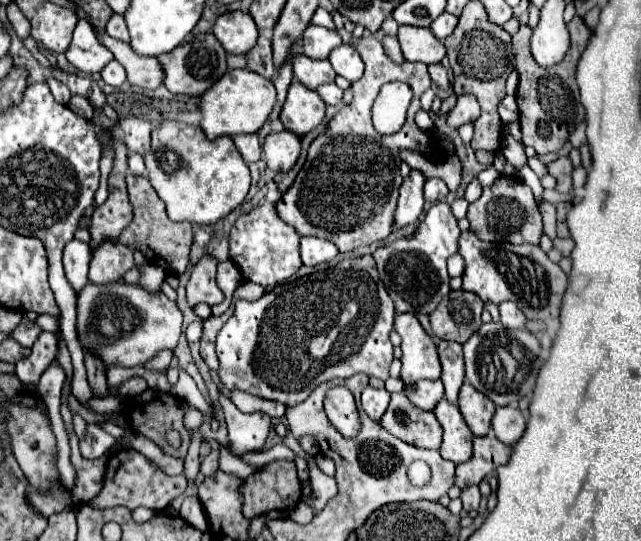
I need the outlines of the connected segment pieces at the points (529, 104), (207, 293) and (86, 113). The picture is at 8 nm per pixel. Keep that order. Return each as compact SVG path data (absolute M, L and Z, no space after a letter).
M575 16L567 24L567 30L571 34L571 46L569 46L565 58L551 68L541 68L539 64L535 64L535 60L531 60L531 52L529 52L531 28L527 24L521 24L519 32L513 36L513 46L517 50L517 54L515 54L515 68L519 72L517 106L519 106L523 144L533 146L537 154L559 152L561 146L569 138L571 128L575 128L575 124L583 122L583 118L585 118L585 110L579 102L579 88L575 82L575 66L591 38L591 30L585 26L585 22L579 16Z
M203 256L191 272L191 278L187 282L187 302L191 306L195 304L221 304L223 302L223 292L215 284L215 270L217 270L217 260Z
M72 96L69 107L73 112L87 119L92 119L94 110L89 101L80 96Z

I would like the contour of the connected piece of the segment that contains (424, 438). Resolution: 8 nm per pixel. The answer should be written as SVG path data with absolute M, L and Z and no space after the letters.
M391 394L391 402L387 412L383 414L381 426L395 438L419 448L437 450L441 446L443 428L437 422L435 414L419 410L415 404L409 402L405 394Z

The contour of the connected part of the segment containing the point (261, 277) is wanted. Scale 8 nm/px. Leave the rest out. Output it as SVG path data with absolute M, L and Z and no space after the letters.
M261 204L259 208L253 208L249 214L239 216L233 224L229 234L229 258L237 264L245 280L273 290L279 284L291 282L299 272L299 240L301 236L295 234L295 230L279 218L275 204Z

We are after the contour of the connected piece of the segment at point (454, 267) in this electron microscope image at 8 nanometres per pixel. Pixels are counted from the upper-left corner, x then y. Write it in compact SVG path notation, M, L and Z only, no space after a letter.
M455 254L451 260L447 260L447 270L449 270L449 276L461 276L465 270L463 258L459 254Z

